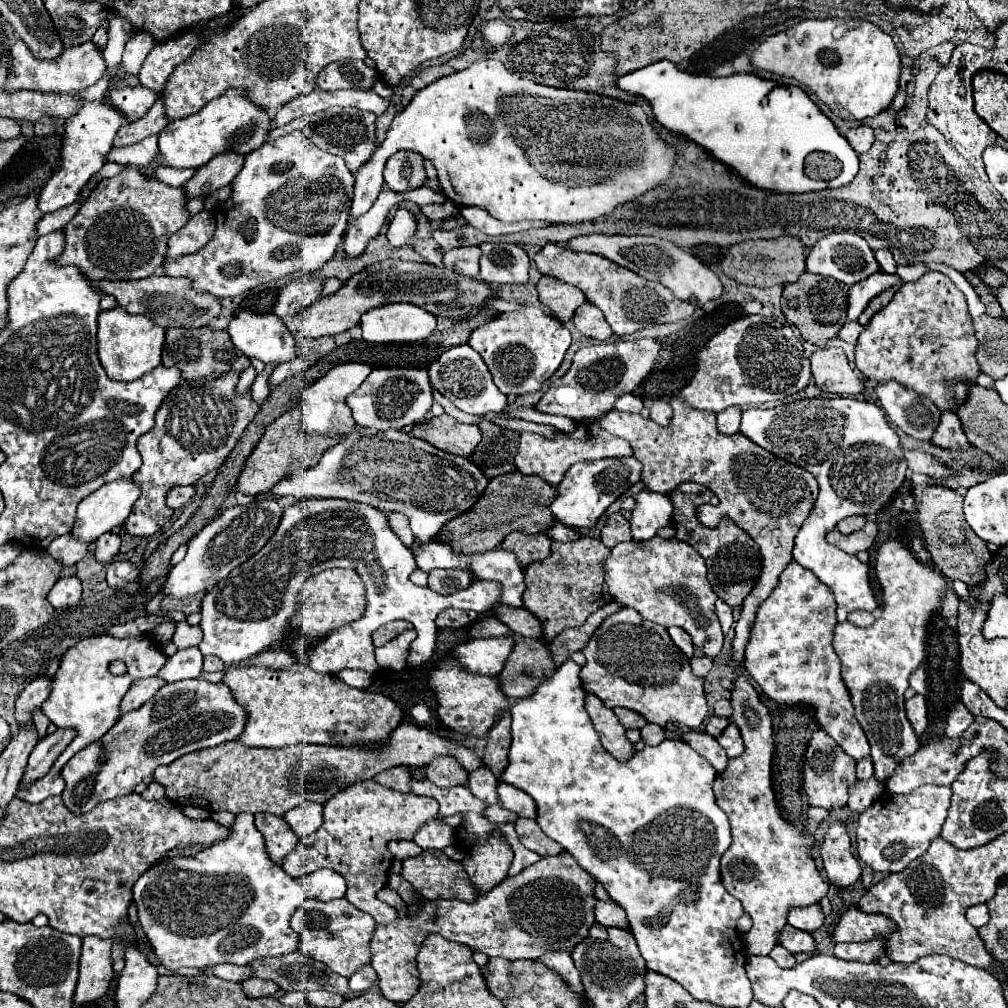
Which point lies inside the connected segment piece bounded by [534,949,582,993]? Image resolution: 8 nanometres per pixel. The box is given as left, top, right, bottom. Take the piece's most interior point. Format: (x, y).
(560, 962)

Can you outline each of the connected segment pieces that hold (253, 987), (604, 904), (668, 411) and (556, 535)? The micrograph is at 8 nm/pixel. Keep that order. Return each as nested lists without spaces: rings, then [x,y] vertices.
[[[246,979],[242,983],[244,993],[248,997],[266,997],[266,995],[274,995],[276,991],[280,991],[280,987],[274,981],[262,981],[262,979]]]
[[[596,899],[596,905],[594,905],[594,917],[596,917],[596,921],[598,921],[600,925],[604,925],[604,927],[620,927],[620,929],[628,929],[626,913],[624,913],[624,909],[618,907],[616,903]]]
[[[656,399],[656,401],[652,401],[652,405],[648,409],[650,409],[650,419],[656,421],[658,425],[666,427],[670,423],[670,419],[672,419],[672,407],[670,407],[668,401]]]
[[[556,523],[552,529],[548,529],[546,533],[548,533],[548,537],[552,537],[554,541],[576,541],[576,539],[582,537],[578,529],[570,529],[568,525],[558,525],[558,523]]]

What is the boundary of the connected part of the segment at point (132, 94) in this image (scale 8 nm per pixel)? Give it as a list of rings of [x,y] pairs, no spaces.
[[[126,87],[126,89],[116,89],[112,91],[112,105],[122,109],[124,113],[128,113],[130,121],[132,119],[140,119],[142,115],[146,115],[146,111],[150,109],[150,105],[156,101],[156,93],[146,89],[146,87]]]

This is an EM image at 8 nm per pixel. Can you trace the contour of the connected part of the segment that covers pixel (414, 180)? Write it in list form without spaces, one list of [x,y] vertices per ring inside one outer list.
[[[400,151],[388,159],[384,169],[384,183],[388,185],[390,191],[402,193],[418,189],[424,185],[424,181],[426,181],[424,161],[422,157],[418,157],[418,153]]]

